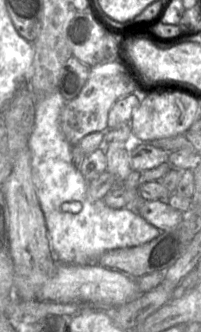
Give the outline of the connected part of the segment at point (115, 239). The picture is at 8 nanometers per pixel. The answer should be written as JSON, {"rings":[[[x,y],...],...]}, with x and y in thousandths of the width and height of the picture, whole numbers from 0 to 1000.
{"rings":[[[289,262],[219,292],[184,295],[169,386],[139,428],[159,545],[284,792],[483,795],[463,789],[507,762],[711,738],[791,711],[801,696],[736,672],[672,630],[562,630],[512,602],[438,599],[438,545],[368,497],[363,440],[323,419],[294,377],[294,352],[323,310]]]}

